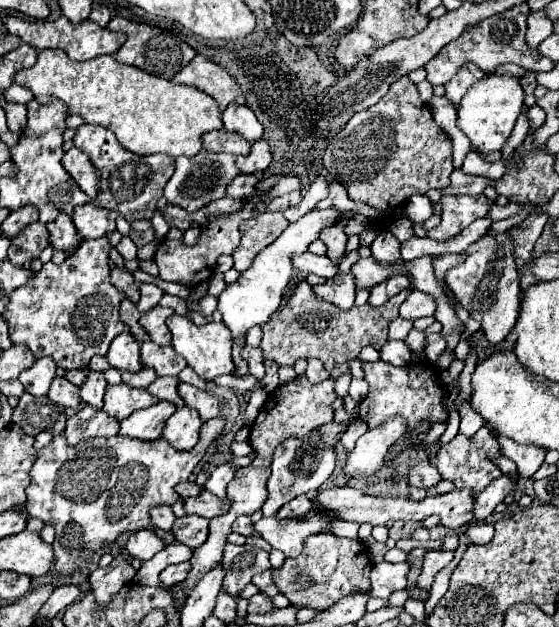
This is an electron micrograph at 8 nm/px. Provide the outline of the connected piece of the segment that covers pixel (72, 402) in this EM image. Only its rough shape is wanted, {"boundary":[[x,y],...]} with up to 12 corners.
{"boundary":[[54,378],[48,398],[62,408],[80,406],[80,388]]}

